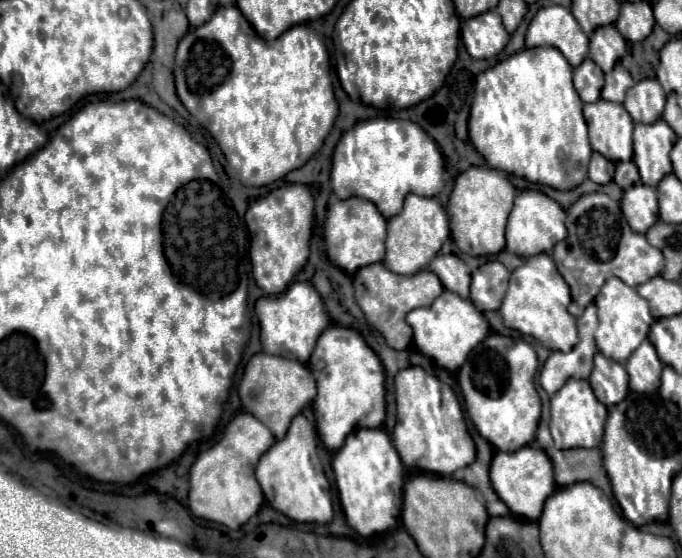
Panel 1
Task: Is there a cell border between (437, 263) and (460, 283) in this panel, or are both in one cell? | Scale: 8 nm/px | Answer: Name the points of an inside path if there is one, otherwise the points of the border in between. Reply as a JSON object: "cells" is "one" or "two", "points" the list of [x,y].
{"cells":"one","points":[[457,288]]}

